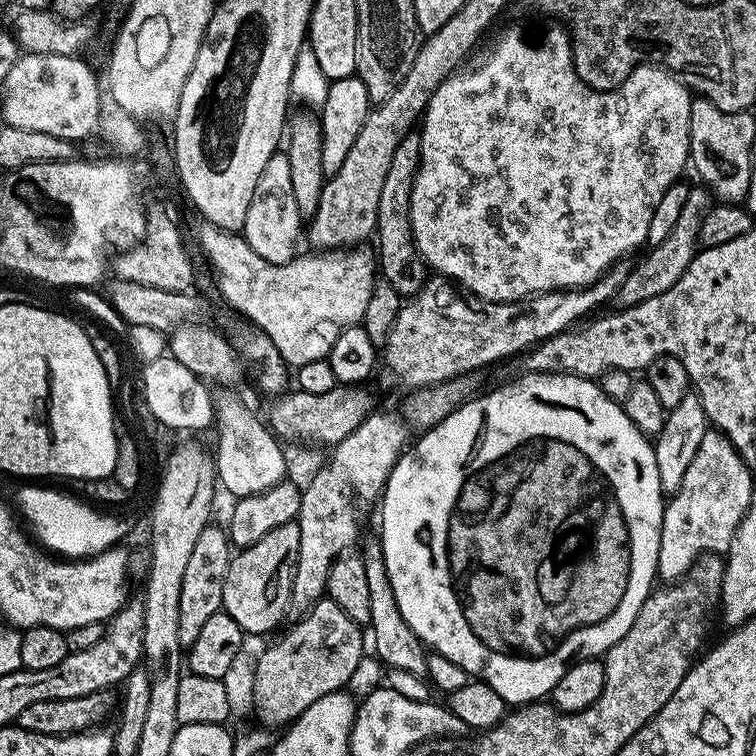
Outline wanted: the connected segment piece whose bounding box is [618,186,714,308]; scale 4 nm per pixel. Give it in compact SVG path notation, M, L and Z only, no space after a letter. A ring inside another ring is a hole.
M692 186L688 189L686 206L682 206L682 214L678 214L678 222L674 222L674 230L666 234L665 240L651 245L648 257L640 265L633 267L628 273L626 282L622 282L618 293L618 300L625 308L634 306L638 302L646 302L646 298L658 298L658 294L666 294L682 274L690 266L690 262L696 257L700 243L700 231L702 222L706 218L714 203L714 197L703 186ZM696 187L696 188L695 188Z

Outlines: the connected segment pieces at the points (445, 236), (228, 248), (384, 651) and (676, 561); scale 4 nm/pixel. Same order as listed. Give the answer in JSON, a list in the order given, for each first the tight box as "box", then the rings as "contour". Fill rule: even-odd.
[{"box":[410,22,693,302],"contour":[[[552,22],[541,32],[531,32],[520,24],[512,24],[496,40],[492,53],[481,64],[473,68],[461,66],[452,72],[434,90],[428,108],[419,125],[420,165],[414,178],[410,200],[412,237],[416,248],[423,256],[425,265],[457,285],[465,293],[490,302],[527,300],[542,292],[561,292],[564,288],[587,288],[599,280],[612,265],[625,259],[641,243],[647,241],[650,218],[662,194],[681,179],[690,164],[688,131],[690,130],[690,106],[693,93],[674,72],[656,62],[645,62],[635,70],[613,92],[595,92],[578,78],[572,61],[572,38],[559,23]]]},{"box":[200,222,378,366],"contour":[[[204,222],[200,228],[200,248],[208,255],[212,268],[216,271],[216,282],[225,300],[244,315],[247,323],[261,328],[270,342],[278,346],[284,363],[299,366],[306,362],[325,359],[336,340],[337,330],[359,325],[370,303],[370,294],[378,282],[378,260],[367,252],[367,247],[353,246],[347,250],[316,250],[313,256],[297,254],[285,264],[271,264],[266,258],[258,258],[243,235],[227,232],[218,226]]]},{"box":[362,538,428,677],"contour":[[[372,538],[372,541],[362,549],[364,565],[366,566],[366,579],[370,586],[370,644],[376,647],[380,660],[385,664],[385,669],[398,668],[407,670],[410,674],[418,674],[427,677],[428,657],[426,645],[416,637],[414,630],[402,618],[402,610],[398,610],[398,602],[394,598],[394,590],[390,586],[390,578],[384,565],[384,551],[380,548],[379,539]]]},{"box":[656,430,753,582],"contour":[[[709,430],[705,434],[682,477],[682,486],[671,493],[664,506],[656,567],[661,581],[671,582],[685,576],[703,552],[727,553],[742,518],[753,507],[752,476],[753,469],[744,465],[744,459],[721,432]]]}]

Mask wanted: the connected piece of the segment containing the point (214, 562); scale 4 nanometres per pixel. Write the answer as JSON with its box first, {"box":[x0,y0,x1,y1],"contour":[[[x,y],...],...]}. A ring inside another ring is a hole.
{"box":[178,522,230,649],"contour":[[[210,522],[198,534],[198,542],[194,545],[194,554],[190,554],[190,562],[186,565],[186,574],[182,574],[182,598],[178,598],[178,638],[181,649],[191,649],[202,634],[202,626],[214,618],[214,614],[222,611],[222,586],[226,582],[228,562],[230,559],[230,541],[227,531],[216,522]]]}

